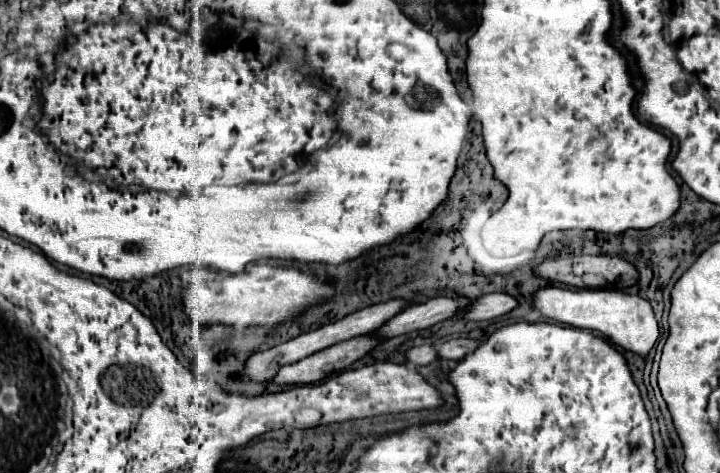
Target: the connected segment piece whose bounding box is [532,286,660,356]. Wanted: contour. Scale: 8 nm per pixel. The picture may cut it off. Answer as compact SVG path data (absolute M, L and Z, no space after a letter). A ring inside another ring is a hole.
M544 286L532 294L532 308L554 322L562 322L584 330L598 330L616 346L622 346L624 350L632 350L640 356L646 356L652 350L660 334L650 302L640 296L626 294L614 288L612 290L610 288L608 290L570 290L570 288L558 288L558 286Z

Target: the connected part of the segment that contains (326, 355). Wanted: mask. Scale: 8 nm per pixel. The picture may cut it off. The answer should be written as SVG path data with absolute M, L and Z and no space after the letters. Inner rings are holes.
M370 334L334 344L326 350L320 350L318 354L312 354L310 358L282 366L282 370L278 370L278 374L270 382L280 384L280 386L290 386L290 384L298 386L298 384L320 382L330 374L350 368L358 358L362 358L366 352L370 352L378 344L380 344L380 340L372 338Z

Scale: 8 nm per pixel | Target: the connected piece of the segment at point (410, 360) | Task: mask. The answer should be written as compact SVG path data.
M418 346L418 348L410 348L406 352L406 364L412 366L424 366L424 364L432 364L436 360L436 348L434 346Z

